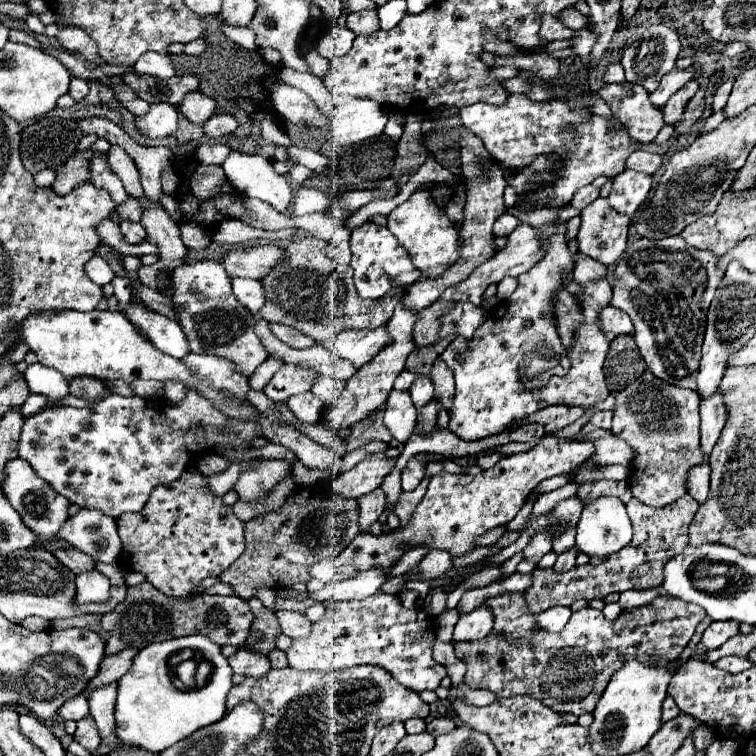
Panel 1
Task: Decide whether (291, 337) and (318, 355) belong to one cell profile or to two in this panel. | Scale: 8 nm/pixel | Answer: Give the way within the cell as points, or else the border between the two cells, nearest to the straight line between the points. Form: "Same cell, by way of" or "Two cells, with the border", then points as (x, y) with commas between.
Two cells, with the border (269, 322), (270, 331), (282, 343), (285, 343), (285, 346), (292, 347), (292, 349), (295, 350), (304, 350), (313, 347), (315, 344)

